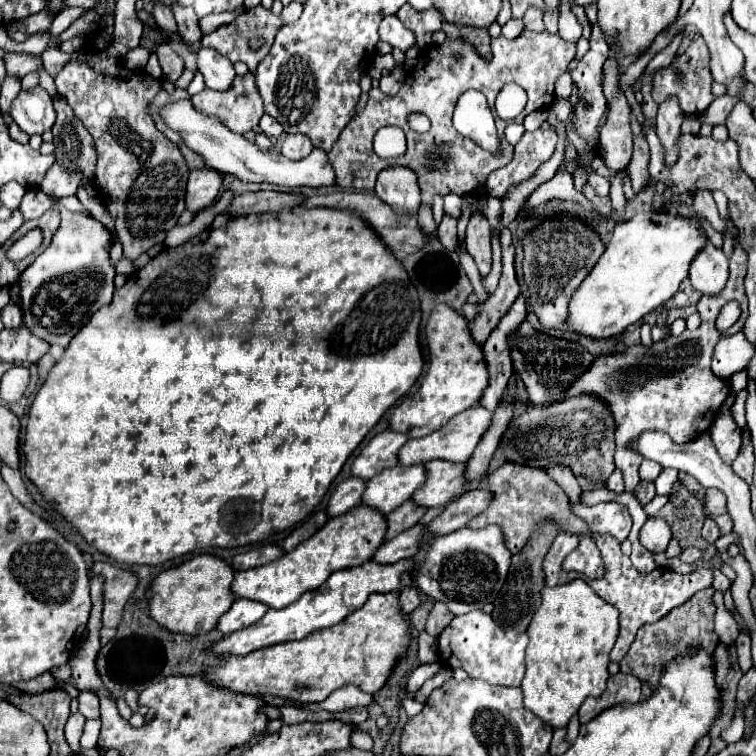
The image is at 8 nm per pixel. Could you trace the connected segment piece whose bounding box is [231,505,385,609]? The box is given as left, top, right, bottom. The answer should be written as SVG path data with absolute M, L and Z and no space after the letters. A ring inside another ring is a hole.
M357 505L343 515L329 519L315 535L299 543L293 551L285 553L283 557L257 569L235 573L231 591L235 597L259 601L271 609L283 609L293 601L297 601L305 591L321 587L323 581L333 571L349 569L369 561L375 549L383 543L383 537L385 537L385 517L369 507L365 509L365 505Z

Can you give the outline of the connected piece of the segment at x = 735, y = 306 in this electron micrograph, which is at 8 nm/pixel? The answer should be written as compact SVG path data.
M735 300L728 302L720 311L716 320L716 327L720 332L731 327L740 317L741 308L739 303Z

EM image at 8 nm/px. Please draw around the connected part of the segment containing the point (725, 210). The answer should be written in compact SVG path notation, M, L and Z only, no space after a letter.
M714 191L712 193L713 198L716 202L717 209L724 219L729 220L729 207L728 200L722 191Z

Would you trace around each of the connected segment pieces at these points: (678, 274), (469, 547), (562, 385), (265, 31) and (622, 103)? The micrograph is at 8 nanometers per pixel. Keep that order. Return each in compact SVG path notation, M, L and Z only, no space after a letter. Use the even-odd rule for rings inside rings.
M635 215L629 221L617 223L613 239L609 241L605 253L599 257L597 265L591 269L591 273L585 277L579 289L571 295L569 317L567 317L569 331L589 339L609 339L621 335L629 325L637 323L647 313L655 311L677 293L681 281L689 273L693 257L699 253L703 245L705 245L705 235L695 219L665 215L663 221L657 223L651 221L649 215Z
M489 525L489 527L483 527L483 529L461 527L461 529L457 529L457 531L449 533L449 535L435 537L431 541L431 545L429 545L429 549L425 553L425 561L417 569L417 585L425 595L431 593L431 595L435 595L433 597L435 601L445 603L453 615L463 615L463 613L469 613L473 609L483 609L485 603L495 601L495 597L501 591L501 585L503 585L503 581L507 577L509 559L511 559L511 553L505 547L503 533L501 533L501 529L497 525Z
M523 321L515 335L509 335L509 349L511 349L511 363L515 373L525 383L529 401L537 407L547 407L553 401L559 401L565 397L565 389L583 373L587 371L589 363L593 363L593 355L585 351L577 343L569 343L563 339L555 339L549 335L543 335L531 327L531 323ZM579 373L579 375L577 375Z
M259 5L259 7L255 7L255 9L243 11L233 23L221 25L221 27L217 27L213 33L205 35L203 41L201 41L201 45L219 51L221 55L225 55L225 57L227 57L229 61L233 61L233 63L243 61L243 63L249 67L249 71L255 71L257 65L259 65L259 63L265 59L265 55L269 53L269 49L271 49L271 45L273 45L273 41L275 41L277 29L281 29L281 25L283 25L283 21L281 21L279 17L275 17L273 11L269 11L269 9L265 9L265 7ZM251 35L263 35L263 37L267 39L265 47L261 47L259 51L251 51L249 45L247 45L247 41L251 39Z
M609 59L603 65L605 73L605 85L603 93L611 101L611 113L601 129L601 159L605 167L611 171L621 171L631 159L631 145L633 145L633 133L631 133L631 105L623 93L617 91L617 61Z

